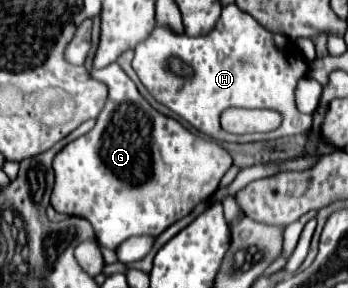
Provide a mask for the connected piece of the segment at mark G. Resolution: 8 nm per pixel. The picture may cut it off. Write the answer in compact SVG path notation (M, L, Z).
M111 63L105 69L93 69L91 77L107 85L109 97L97 119L97 125L87 135L71 141L55 155L55 189L51 195L51 205L59 213L83 215L89 219L97 231L97 241L103 247L115 251L125 239L133 235L157 237L169 225L189 215L197 203L205 201L217 191L221 177L227 173L233 161L229 153L215 141L197 137L179 121L155 111L117 63Z

